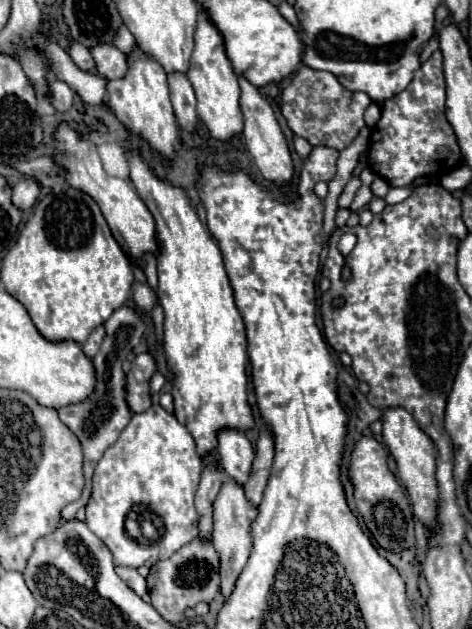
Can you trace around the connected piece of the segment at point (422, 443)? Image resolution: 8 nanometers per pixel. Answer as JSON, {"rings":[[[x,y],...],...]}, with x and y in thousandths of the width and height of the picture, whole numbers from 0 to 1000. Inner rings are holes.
{"rings":[[[841,645],[841,649],[816,649],[811,652],[811,703],[820,706],[828,725],[841,734],[841,750],[854,769],[862,773],[862,782],[871,789],[875,814],[879,820],[909,836],[913,843],[926,836],[926,763],[922,763],[922,709],[913,696],[892,687],[875,661]]]}

